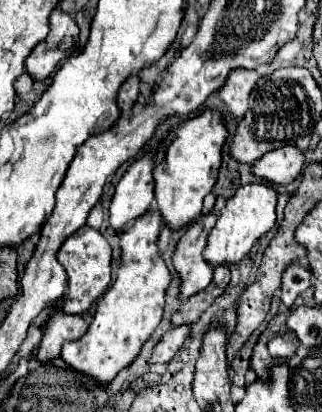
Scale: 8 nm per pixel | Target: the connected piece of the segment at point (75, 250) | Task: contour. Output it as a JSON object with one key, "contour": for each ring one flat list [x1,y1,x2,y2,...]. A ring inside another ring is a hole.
{"contour":[[92,227,78,229,62,243,62,247,58,251,58,261,68,273,68,289,66,289,66,299,62,305,64,313,82,315,108,289,108,285,110,285,110,255,112,255,112,249,110,249,108,241,100,235,98,229,92,229]]}

